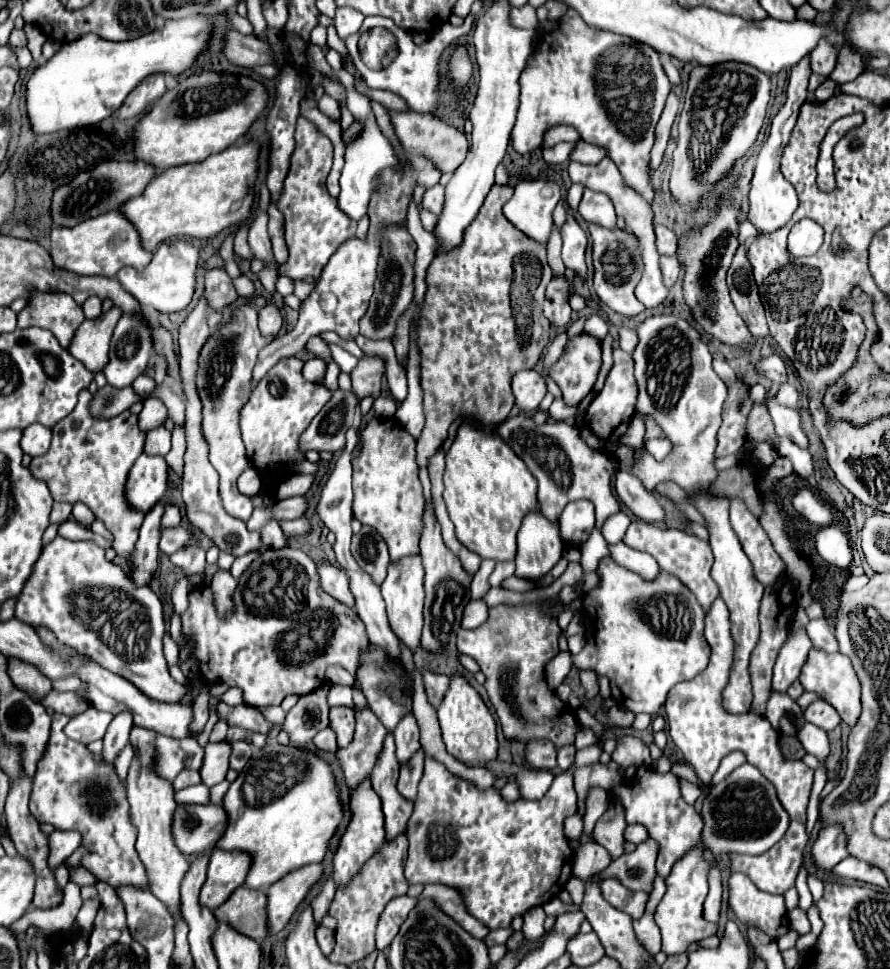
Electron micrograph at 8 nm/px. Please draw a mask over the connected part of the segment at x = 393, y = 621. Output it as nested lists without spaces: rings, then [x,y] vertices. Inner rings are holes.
[[[414,555],[414,557],[404,557],[398,563],[392,563],[388,567],[388,577],[382,583],[382,597],[386,601],[386,613],[388,613],[390,629],[412,653],[416,653],[418,647],[420,647],[422,627],[424,627],[424,613],[422,613],[424,611],[424,587],[422,587],[422,579],[424,579],[422,561],[420,561],[420,555]]]

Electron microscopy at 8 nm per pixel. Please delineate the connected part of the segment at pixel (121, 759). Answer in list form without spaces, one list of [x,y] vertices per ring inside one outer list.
[[[126,747],[120,755],[118,755],[118,763],[116,763],[116,773],[118,773],[118,777],[120,777],[120,781],[122,781],[122,785],[126,785],[126,775],[128,775],[128,769],[130,769],[130,759],[132,759],[132,747]]]

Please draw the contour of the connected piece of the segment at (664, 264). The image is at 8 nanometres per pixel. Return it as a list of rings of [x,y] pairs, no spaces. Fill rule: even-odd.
[[[660,257],[660,271],[666,287],[670,289],[680,275],[680,263],[676,261],[676,257]]]

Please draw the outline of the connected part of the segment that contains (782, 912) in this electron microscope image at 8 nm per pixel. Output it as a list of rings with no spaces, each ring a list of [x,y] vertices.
[[[732,873],[730,881],[730,909],[742,923],[758,925],[772,939],[788,931],[784,895],[772,895],[758,889],[746,873]]]

